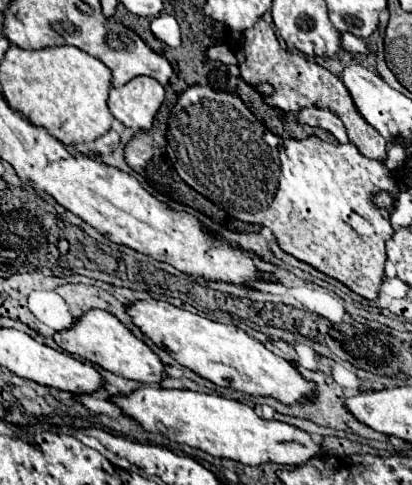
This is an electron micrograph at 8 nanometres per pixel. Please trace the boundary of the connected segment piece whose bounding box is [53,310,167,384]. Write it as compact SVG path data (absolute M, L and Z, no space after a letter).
M89 310L83 318L75 322L71 330L57 332L53 338L65 352L79 356L91 364L97 364L103 370L109 370L117 376L139 380L145 384L159 384L167 376L167 366L163 364L163 360L143 340L139 340L121 320L117 320L105 310Z

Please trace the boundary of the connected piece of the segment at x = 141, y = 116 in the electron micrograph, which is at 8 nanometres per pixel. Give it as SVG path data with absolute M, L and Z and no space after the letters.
M137 76L125 86L111 88L107 104L111 114L121 124L139 132L151 128L153 118L163 100L165 100L165 90L155 78Z

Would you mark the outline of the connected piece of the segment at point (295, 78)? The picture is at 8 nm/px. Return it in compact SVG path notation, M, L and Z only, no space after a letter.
M259 18L259 22L251 30L245 30L245 44L243 48L239 48L237 58L239 58L241 78L247 84L269 82L275 86L275 94L271 98L265 98L267 104L277 106L281 110L301 110L303 106L327 108L343 120L349 134L349 142L355 144L361 154L373 160L387 160L387 140L357 112L345 84L323 66L309 62L305 56L283 50L273 28L263 18Z

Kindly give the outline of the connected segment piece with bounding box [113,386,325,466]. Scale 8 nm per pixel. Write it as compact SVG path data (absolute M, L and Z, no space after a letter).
M145 386L129 396L115 396L113 402L147 432L161 432L169 440L189 444L215 458L227 458L247 466L261 466L267 462L275 462L279 466L301 466L311 458L321 458L325 454L323 446L313 442L309 432L285 422L263 420L249 406L217 394Z

